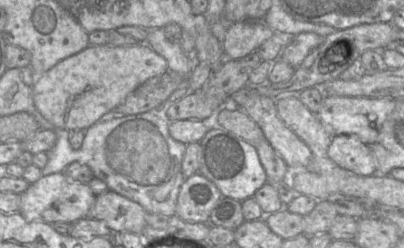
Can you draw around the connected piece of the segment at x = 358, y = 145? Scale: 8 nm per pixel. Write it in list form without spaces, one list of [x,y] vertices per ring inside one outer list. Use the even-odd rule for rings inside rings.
[[[356,135],[334,136],[328,157],[340,168],[361,176],[376,174],[376,158],[367,144]]]

